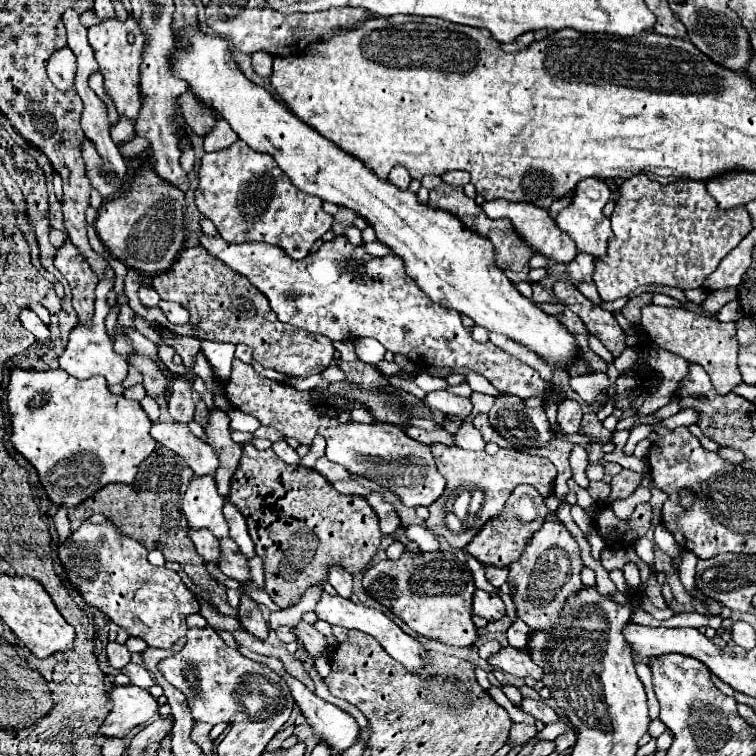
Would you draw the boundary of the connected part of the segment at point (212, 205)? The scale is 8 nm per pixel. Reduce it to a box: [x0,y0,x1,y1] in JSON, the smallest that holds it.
[194,139,332,261]

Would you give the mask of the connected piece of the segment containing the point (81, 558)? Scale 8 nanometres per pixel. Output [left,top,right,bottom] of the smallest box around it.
[56,515,200,649]

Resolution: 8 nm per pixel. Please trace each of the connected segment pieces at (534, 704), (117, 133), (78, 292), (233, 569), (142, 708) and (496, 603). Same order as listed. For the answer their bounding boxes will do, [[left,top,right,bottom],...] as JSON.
[[522,699,560,723],[110,119,134,143],[54,241,98,325],[220,537,250,583],[100,687,158,737],[472,589,506,621]]

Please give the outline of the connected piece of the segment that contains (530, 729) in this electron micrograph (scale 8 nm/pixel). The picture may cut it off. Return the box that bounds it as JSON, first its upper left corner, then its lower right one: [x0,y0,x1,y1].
[510,723,538,743]

